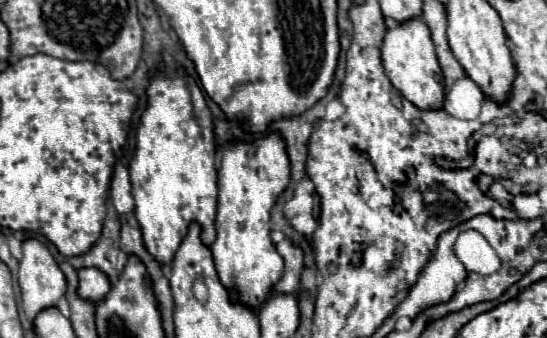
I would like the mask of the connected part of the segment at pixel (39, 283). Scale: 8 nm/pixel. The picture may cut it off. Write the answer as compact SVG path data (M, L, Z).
M27 238L21 242L21 248L23 248L23 258L19 262L19 272L17 272L17 280L21 286L21 304L23 304L27 318L35 320L35 316L45 306L53 306L65 294L67 282L55 262L55 258L51 256L51 252L47 250L47 246L43 242L39 242L37 238Z

